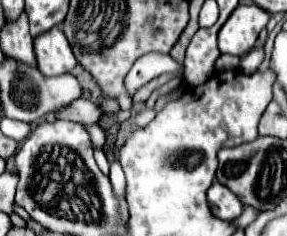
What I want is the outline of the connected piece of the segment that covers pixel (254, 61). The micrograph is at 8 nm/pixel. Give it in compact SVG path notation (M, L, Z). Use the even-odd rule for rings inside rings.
M256 48L256 50L252 50L250 54L246 54L240 60L240 70L244 74L252 74L252 72L258 70L258 66L262 64L262 60L264 60L264 48Z

